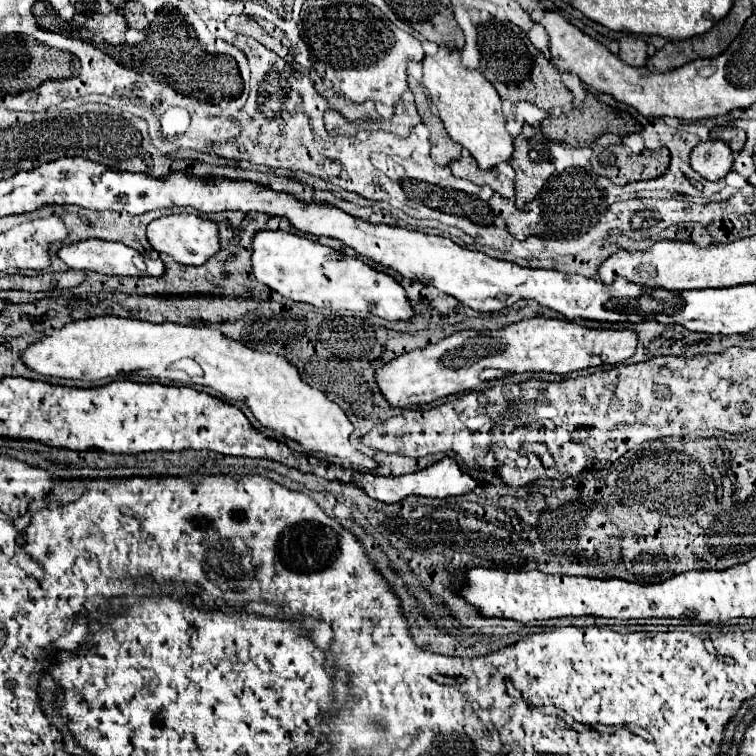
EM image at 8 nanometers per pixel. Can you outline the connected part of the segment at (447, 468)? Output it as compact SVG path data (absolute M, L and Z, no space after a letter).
M443 458L439 462L435 462L433 466L413 472L413 474L405 474L405 476L373 476L373 474L361 474L361 472L353 472L353 484L359 486L367 496L371 496L373 500L385 502L385 504L397 504L401 500L405 500L407 496L427 496L427 498L447 498L447 496L457 496L457 494L467 494L471 490L475 490L479 484L469 476L463 474L457 466L457 462L453 458Z

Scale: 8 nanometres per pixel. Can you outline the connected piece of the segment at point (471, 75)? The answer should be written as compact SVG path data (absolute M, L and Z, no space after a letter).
M443 46L435 56L425 58L423 84L431 92L431 100L437 106L449 136L471 152L479 168L491 170L497 164L511 160L513 138L505 130L501 98L495 92L495 86L479 70L469 70L461 64L459 50Z

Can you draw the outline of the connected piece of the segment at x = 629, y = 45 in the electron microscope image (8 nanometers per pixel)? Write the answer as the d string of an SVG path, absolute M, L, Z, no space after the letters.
M633 34L631 36L623 36L619 40L619 46L621 46L619 58L625 64L629 64L633 68L643 68L645 66L645 62L647 62L647 42L643 38L633 36Z

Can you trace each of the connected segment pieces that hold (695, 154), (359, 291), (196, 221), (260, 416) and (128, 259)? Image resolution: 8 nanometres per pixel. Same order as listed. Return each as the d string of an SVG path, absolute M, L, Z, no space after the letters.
M721 140L701 142L691 152L691 168L701 174L705 180L717 182L725 178L733 168L733 152Z
M257 232L253 238L253 274L259 282L295 302L317 308L369 312L389 322L411 320L415 310L405 288L389 274L377 272L355 256L345 256L289 232Z
M195 214L161 216L147 226L147 240L157 252L173 256L175 262L199 266L215 254L215 222L203 220Z
M99 316L65 324L61 330L29 344L19 358L29 370L41 376L87 382L113 378L121 372L137 372L145 378L171 378L171 372L175 372L171 370L173 364L177 360L191 358L203 370L201 376L189 378L191 384L209 386L231 400L245 402L261 426L269 426L285 438L299 442L307 452L339 456L365 470L379 466L373 458L351 446L349 436L353 432L353 424L345 412L337 404L329 406L329 398L323 392L305 384L293 364L277 354L249 350L241 342L223 336L217 328L195 328L171 322L153 324L131 318Z
M81 240L75 244L63 244L57 256L73 270L93 270L99 274L119 274L119 276L153 276L159 278L165 274L165 264L161 260L153 260L149 256L139 254L137 250L119 244L119 242L103 242L103 240Z

